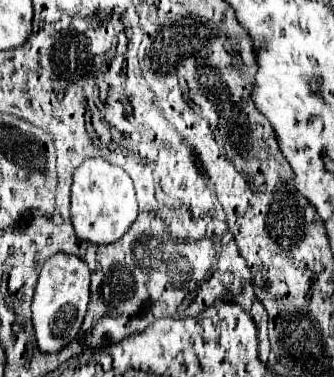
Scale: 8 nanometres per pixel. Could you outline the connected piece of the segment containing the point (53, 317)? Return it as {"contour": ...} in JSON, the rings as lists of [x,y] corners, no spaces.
{"contour":[[[54,254],[44,262],[42,276],[38,278],[36,294],[32,300],[32,326],[40,352],[58,352],[76,338],[90,300],[88,288],[90,270],[82,258],[70,254]]]}

